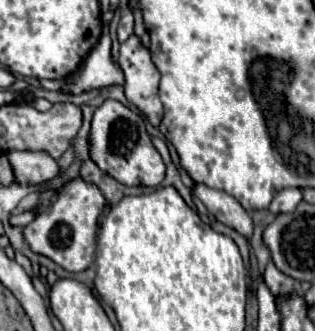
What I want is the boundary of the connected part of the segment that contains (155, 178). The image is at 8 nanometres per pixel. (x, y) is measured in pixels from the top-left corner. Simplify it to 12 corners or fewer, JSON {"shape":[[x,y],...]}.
{"shape":[[106,100],[92,160],[126,186],[158,186],[164,162],[138,112]]}

